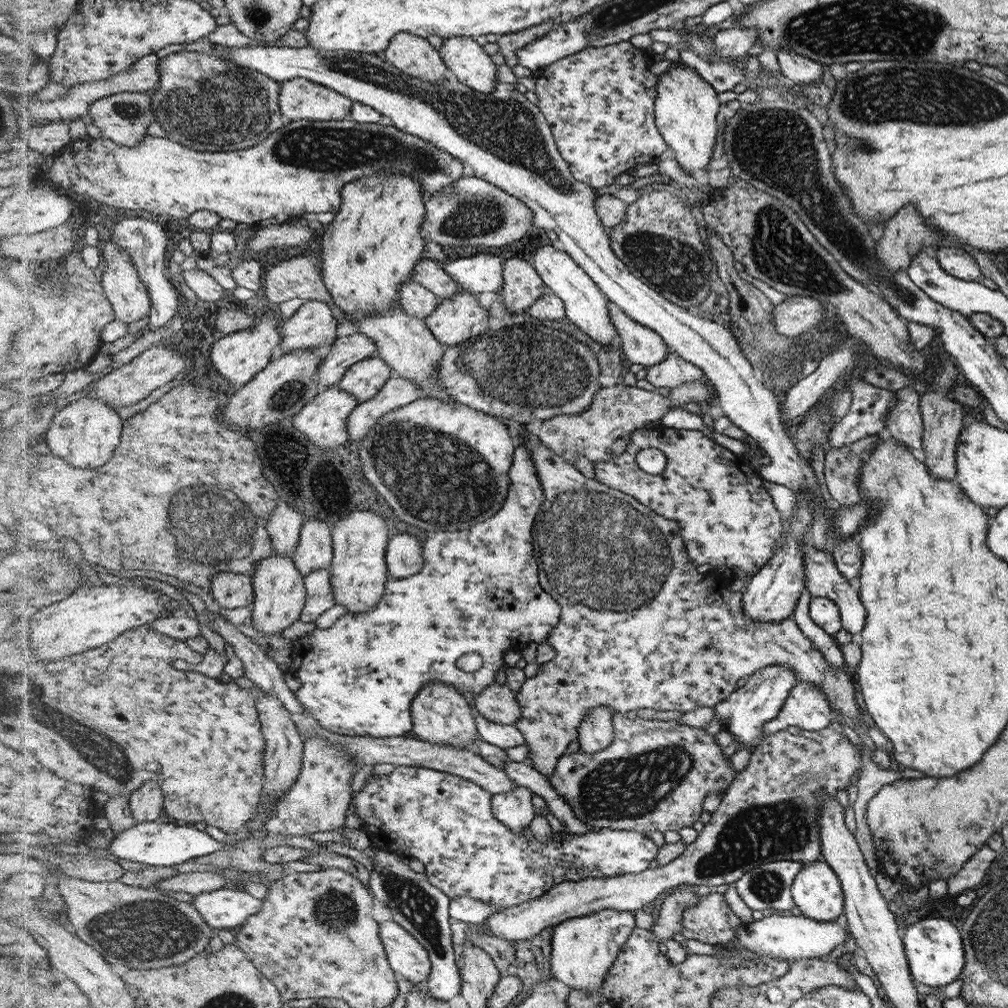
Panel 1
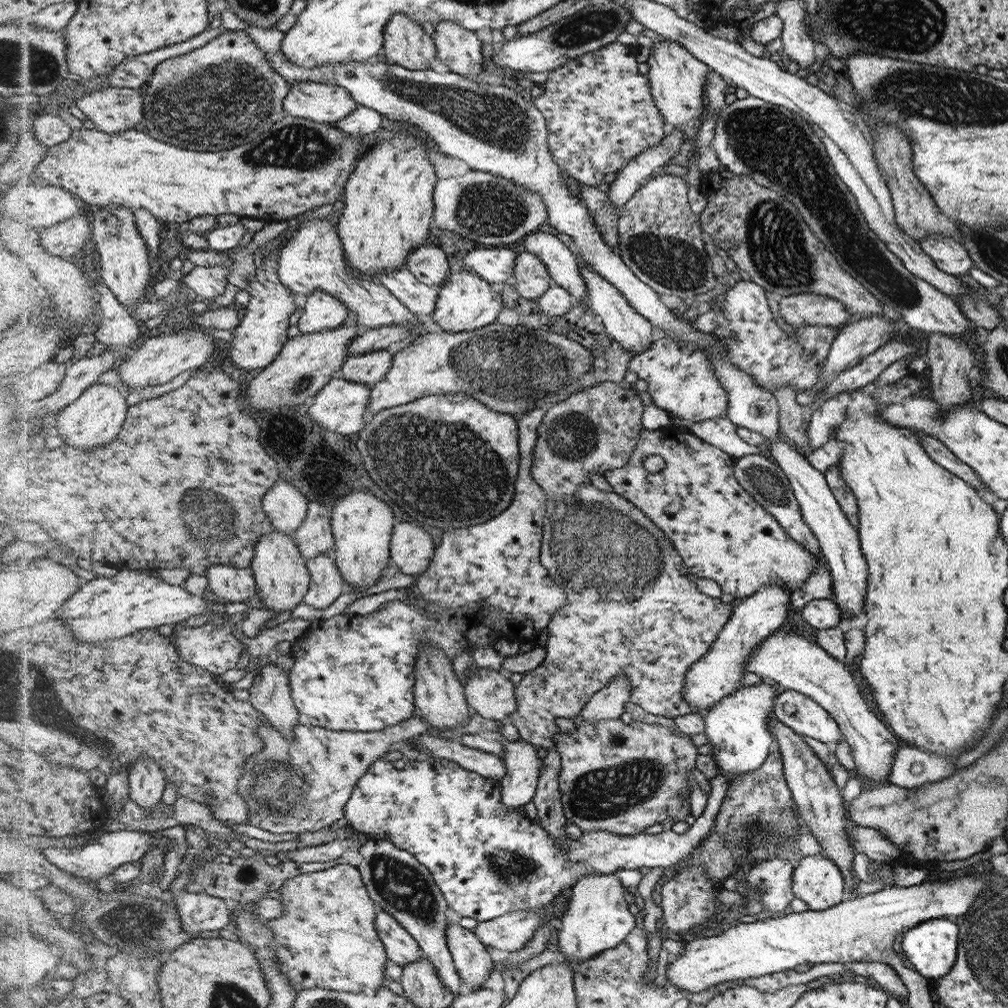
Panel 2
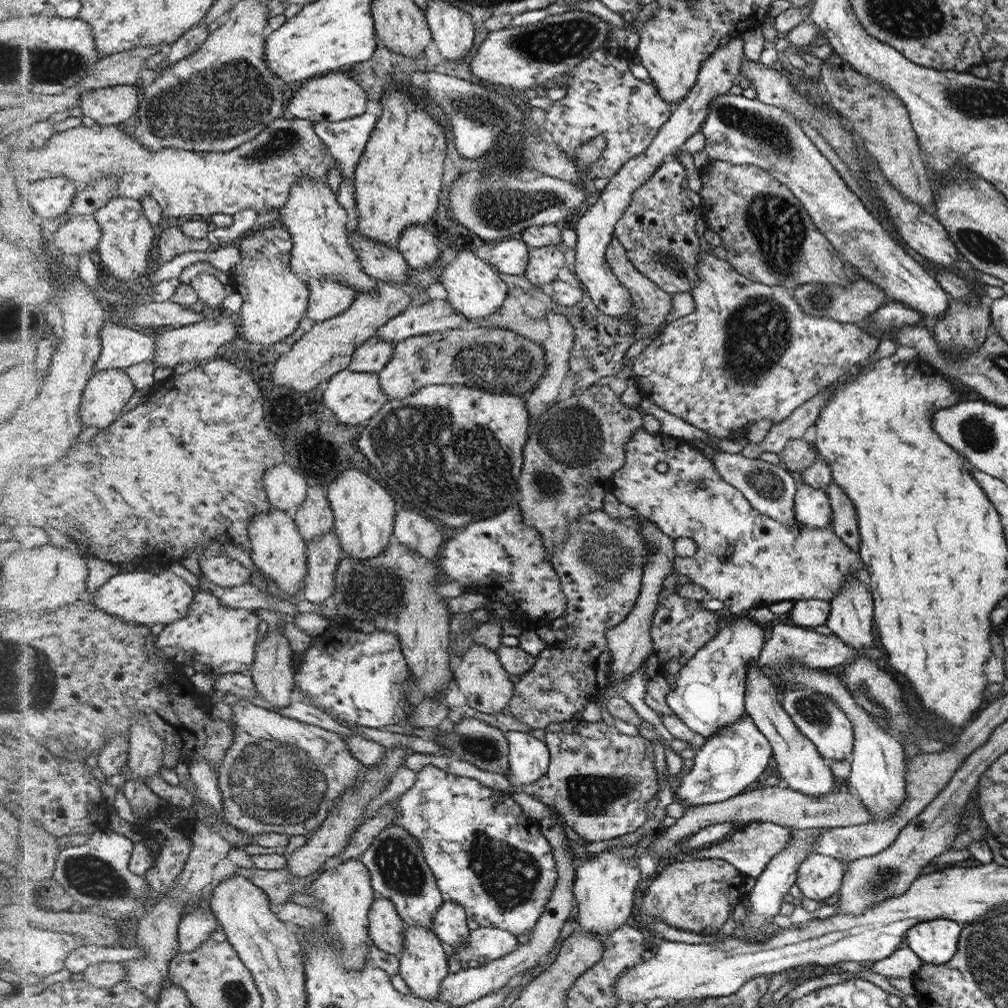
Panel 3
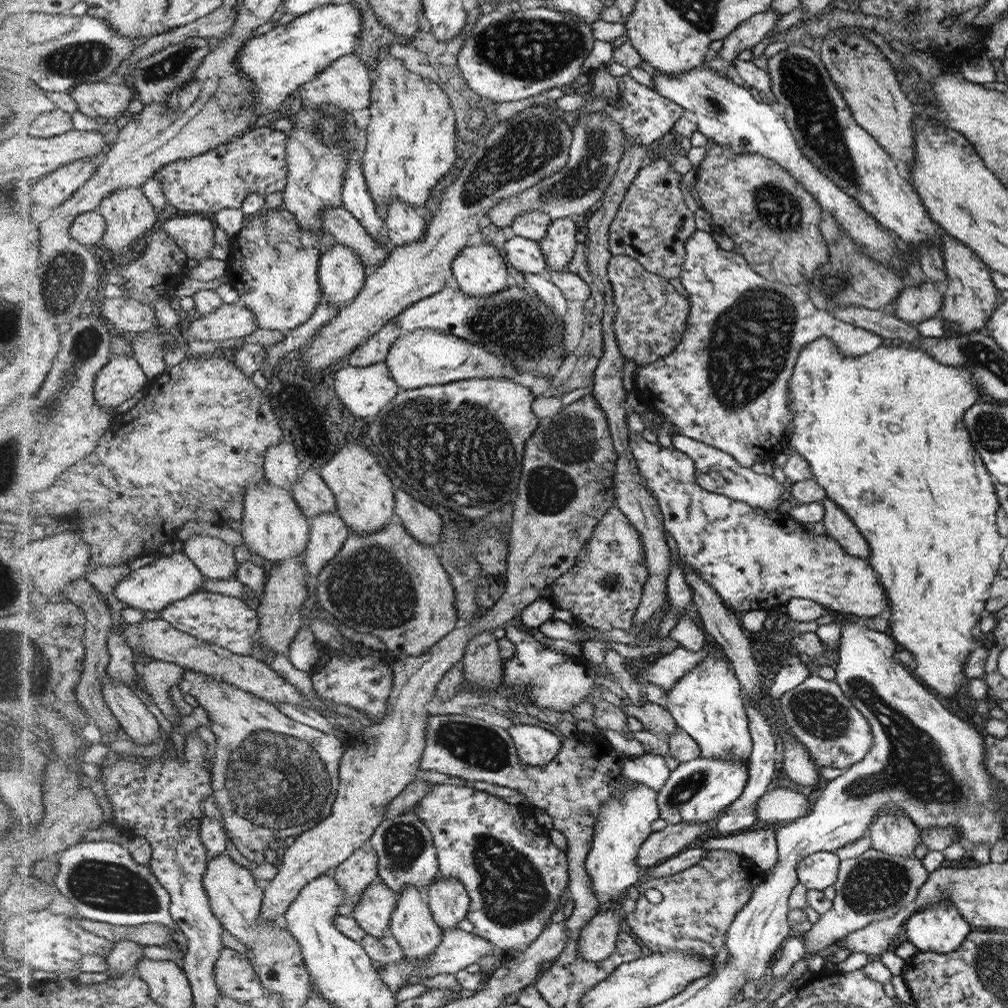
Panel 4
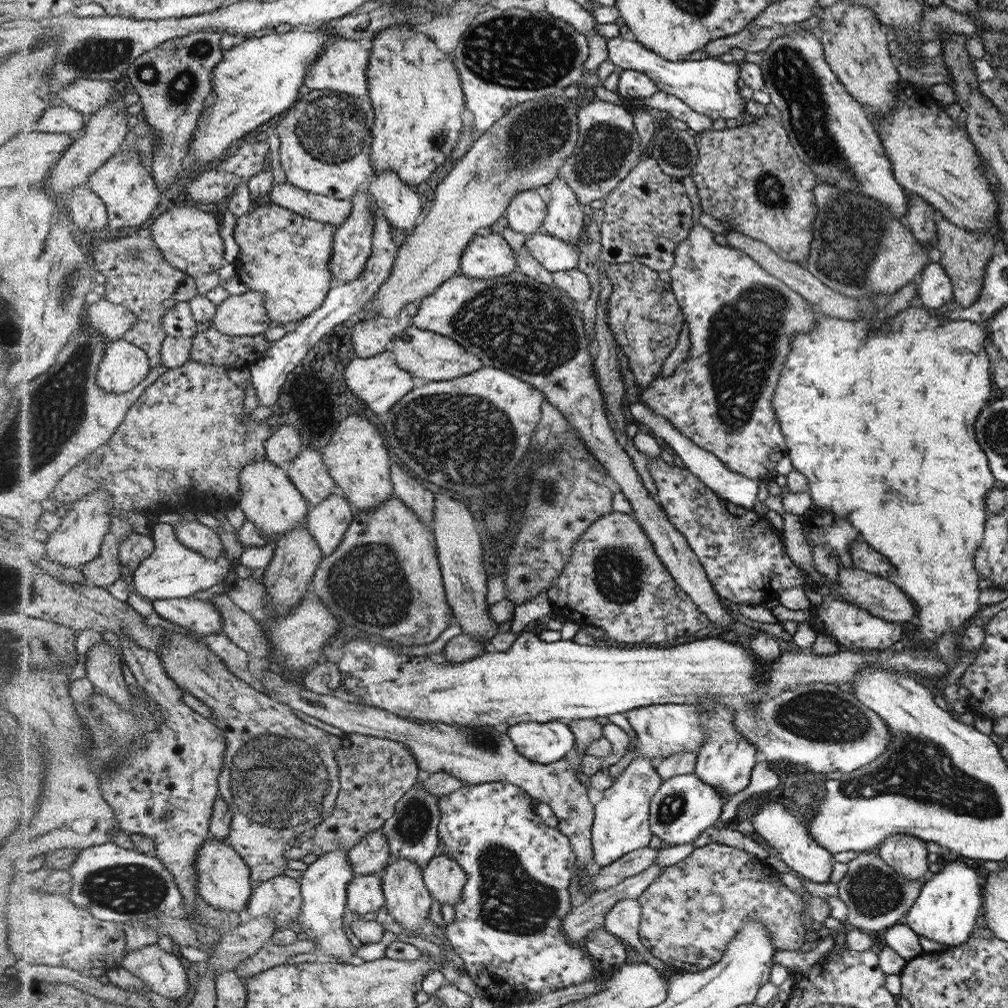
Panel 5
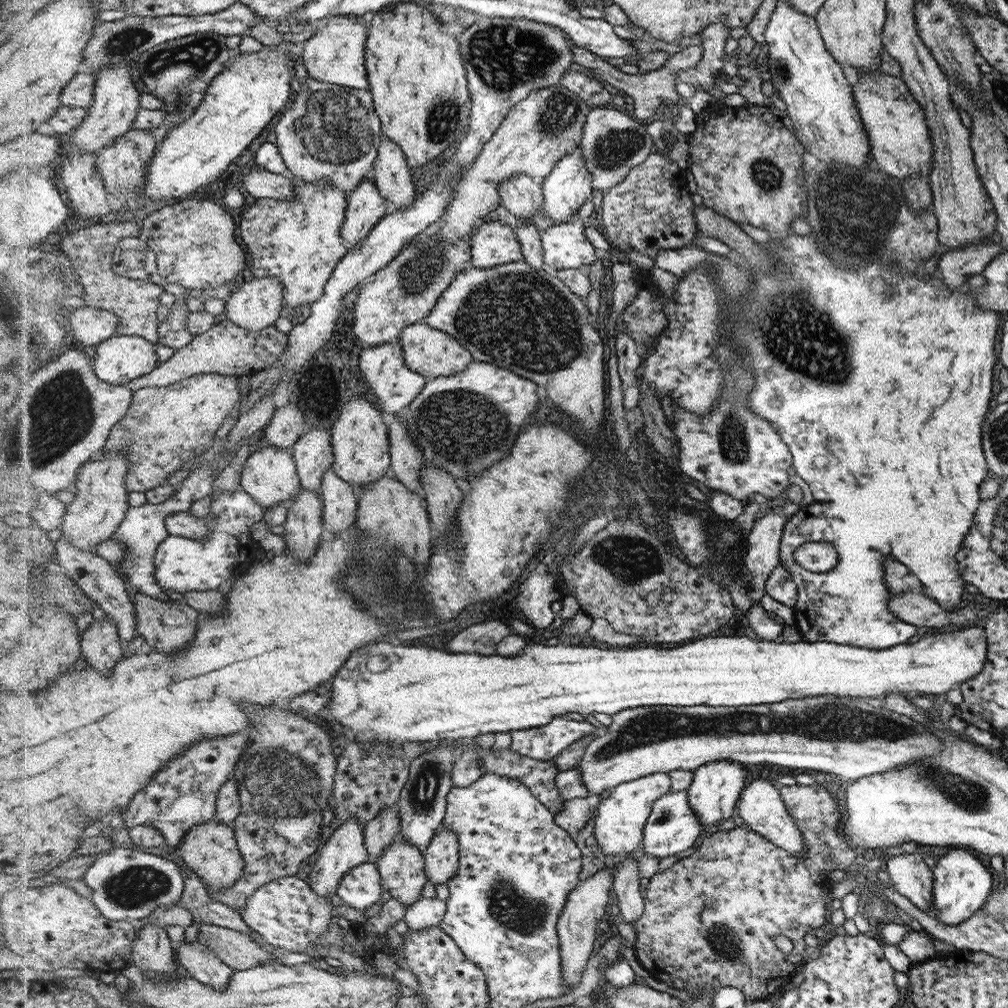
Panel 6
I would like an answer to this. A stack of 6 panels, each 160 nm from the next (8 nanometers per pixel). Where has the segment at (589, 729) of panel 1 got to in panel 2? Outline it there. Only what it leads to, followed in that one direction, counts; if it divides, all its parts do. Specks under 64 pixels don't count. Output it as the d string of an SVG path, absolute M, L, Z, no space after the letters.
M616 675L608 686L595 692L581 711L583 720L619 719L625 713L625 704L631 700L631 684L626 675Z

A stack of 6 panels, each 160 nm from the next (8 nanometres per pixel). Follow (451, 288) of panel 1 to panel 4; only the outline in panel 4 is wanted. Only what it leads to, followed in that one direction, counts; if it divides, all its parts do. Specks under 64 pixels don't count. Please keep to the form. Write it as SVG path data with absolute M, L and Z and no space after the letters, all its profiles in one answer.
M396 197L383 211L388 236L395 246L420 240L426 230L426 222L416 209L400 197Z

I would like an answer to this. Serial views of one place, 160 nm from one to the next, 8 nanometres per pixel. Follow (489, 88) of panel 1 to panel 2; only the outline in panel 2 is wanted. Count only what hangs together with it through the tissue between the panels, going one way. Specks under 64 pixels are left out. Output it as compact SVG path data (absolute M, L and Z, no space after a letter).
M454 21L439 22L434 30L439 58L450 71L476 80L483 72L482 43L476 33Z

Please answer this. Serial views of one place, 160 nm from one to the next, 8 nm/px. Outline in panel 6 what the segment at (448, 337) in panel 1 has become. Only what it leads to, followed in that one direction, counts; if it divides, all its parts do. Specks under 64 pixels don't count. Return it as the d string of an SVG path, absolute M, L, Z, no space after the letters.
M498 220L482 223L470 240L473 267L476 268L487 269L516 262L524 255L517 234L509 225Z

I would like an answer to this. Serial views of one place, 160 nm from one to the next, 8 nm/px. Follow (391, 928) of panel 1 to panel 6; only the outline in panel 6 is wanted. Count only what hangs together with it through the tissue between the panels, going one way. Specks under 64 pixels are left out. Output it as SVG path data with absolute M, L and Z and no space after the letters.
M365 862L344 875L339 882L338 896L352 910L368 909L380 900L380 876L374 863Z

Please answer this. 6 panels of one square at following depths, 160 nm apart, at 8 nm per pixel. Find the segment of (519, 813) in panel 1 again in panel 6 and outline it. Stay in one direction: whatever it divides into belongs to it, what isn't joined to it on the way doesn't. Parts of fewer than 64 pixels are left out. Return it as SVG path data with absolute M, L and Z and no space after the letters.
M560 716L544 726L510 731L512 741L509 749L534 760L552 761L567 746L593 732L599 734L588 721L568 720Z

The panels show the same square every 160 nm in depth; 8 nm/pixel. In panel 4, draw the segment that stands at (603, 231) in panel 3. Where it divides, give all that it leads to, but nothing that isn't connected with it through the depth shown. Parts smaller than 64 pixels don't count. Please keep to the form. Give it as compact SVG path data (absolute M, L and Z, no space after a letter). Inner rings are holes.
M772 9L759 12L758 15L751 16L744 23L740 23L726 39L723 40L723 47L714 54L712 59L708 57L706 66L718 69L723 75L730 77L728 72L730 66L733 67L734 59L738 59L738 53L748 48L753 49L760 40L762 40L770 30L776 28L780 13ZM715 54L717 57L715 57Z

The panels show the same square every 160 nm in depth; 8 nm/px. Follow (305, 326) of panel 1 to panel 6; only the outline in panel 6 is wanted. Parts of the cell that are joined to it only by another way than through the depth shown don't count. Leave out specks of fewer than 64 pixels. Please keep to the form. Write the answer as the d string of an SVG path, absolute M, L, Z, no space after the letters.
M372 175L347 195L346 219L341 228L341 236L348 250L359 247L370 235L372 228L386 214L388 200L381 195Z

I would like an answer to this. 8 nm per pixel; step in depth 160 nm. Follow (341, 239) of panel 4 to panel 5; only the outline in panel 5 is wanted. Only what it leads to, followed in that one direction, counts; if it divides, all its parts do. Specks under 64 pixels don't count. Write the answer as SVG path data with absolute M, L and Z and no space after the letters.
M288 181L273 183L269 199L272 203L296 211L300 216L333 224L337 229L353 207L351 200L340 200L323 194L306 192Z

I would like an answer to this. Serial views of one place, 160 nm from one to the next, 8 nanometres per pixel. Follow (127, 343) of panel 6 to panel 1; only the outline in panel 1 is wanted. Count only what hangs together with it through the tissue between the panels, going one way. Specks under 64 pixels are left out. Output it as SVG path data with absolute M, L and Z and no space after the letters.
M94 397L78 399L60 409L48 433L48 444L62 458L68 459L78 468L95 469L112 460L118 447L123 443L125 421L108 402Z

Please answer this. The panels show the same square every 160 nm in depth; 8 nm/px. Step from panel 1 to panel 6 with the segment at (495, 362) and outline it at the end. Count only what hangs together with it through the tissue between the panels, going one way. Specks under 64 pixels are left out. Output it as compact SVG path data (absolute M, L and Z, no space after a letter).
M422 322L404 328L399 336L399 343L403 348L403 359L407 367L428 379L454 376L464 372L474 361L470 350L464 349L461 342L456 341L456 337Z

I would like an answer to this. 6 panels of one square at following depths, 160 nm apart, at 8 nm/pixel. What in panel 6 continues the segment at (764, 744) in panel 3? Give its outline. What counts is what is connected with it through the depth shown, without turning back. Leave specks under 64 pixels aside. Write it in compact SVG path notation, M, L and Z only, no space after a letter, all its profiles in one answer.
M679 790L678 792L669 791L656 800L650 819L644 828L644 840L641 844L646 855L664 859L685 852L700 841L704 831L700 825L700 818L690 808L687 798L687 790Z

